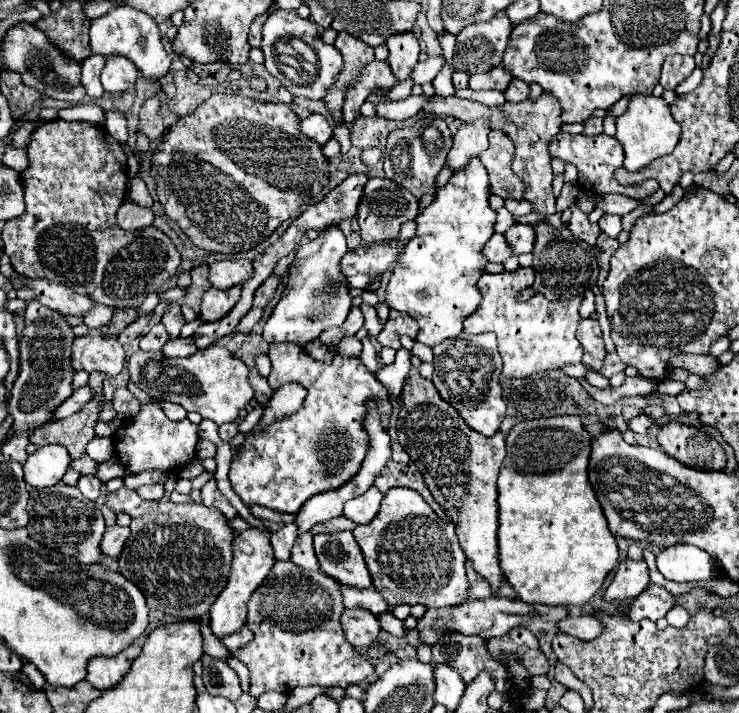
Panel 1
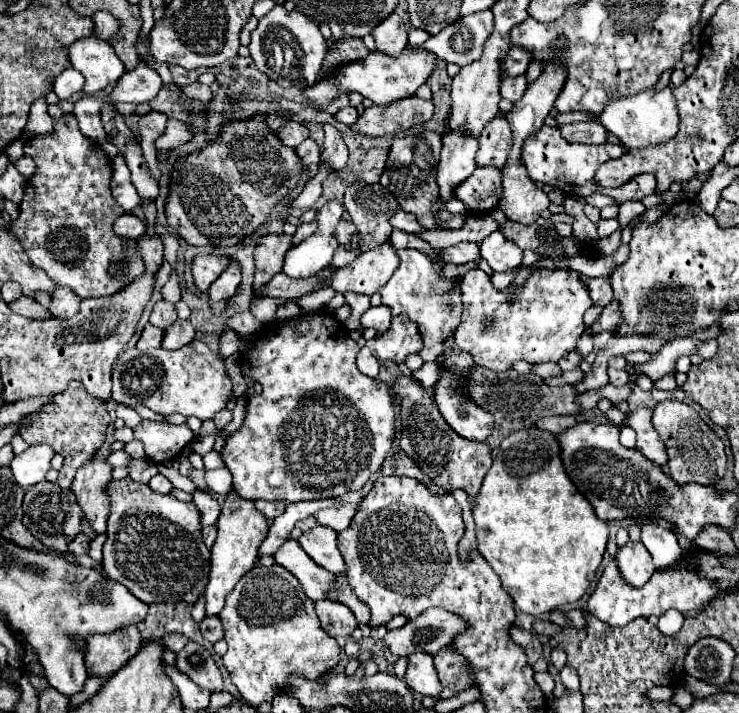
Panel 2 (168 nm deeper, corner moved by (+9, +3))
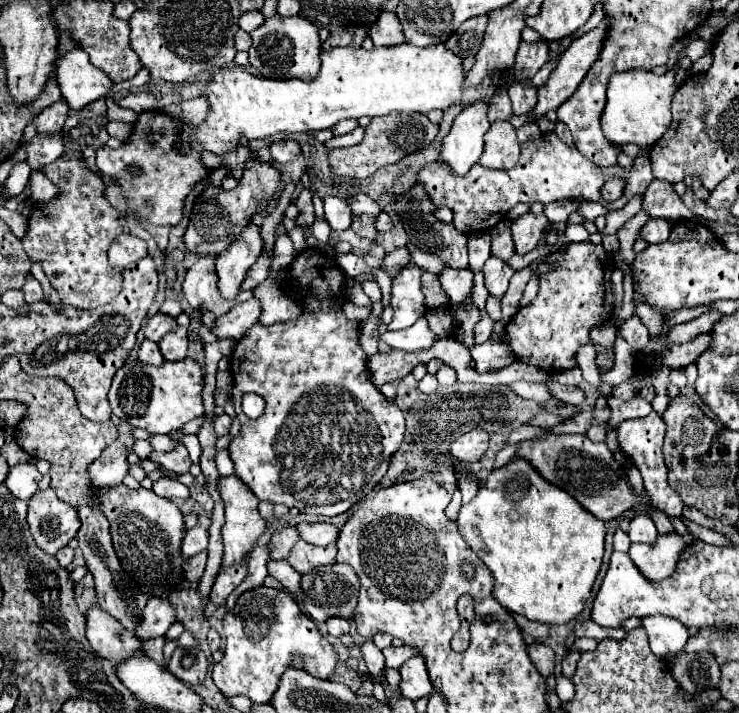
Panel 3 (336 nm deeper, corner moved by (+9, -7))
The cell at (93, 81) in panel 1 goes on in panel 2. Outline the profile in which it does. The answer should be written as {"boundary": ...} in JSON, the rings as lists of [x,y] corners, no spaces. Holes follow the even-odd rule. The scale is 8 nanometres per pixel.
{"boundary":[[[69,67],[55,79],[53,91],[57,93],[59,101],[69,101],[73,95],[79,95],[83,91],[83,77],[79,77],[79,73]]]}

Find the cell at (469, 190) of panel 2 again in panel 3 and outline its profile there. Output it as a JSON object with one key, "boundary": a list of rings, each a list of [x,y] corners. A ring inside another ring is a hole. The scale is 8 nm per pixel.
{"boundary":[[[543,133],[539,139],[529,139],[529,141],[521,143],[521,157],[519,157],[517,165],[509,171],[491,171],[477,163],[475,167],[471,167],[471,171],[467,175],[459,177],[459,175],[453,175],[447,165],[435,161],[419,171],[417,181],[427,189],[429,197],[433,199],[433,203],[437,207],[449,207],[453,211],[453,215],[455,215],[453,225],[459,231],[471,235],[471,233],[481,233],[481,231],[489,231],[491,227],[495,227],[495,223],[499,223],[501,217],[513,205],[517,205],[521,201],[523,203],[541,201],[547,205],[547,203],[563,201],[563,199],[587,199],[587,201],[601,203],[603,199],[599,195],[599,189],[607,177],[627,179],[623,197],[617,199],[615,203],[609,203],[607,205],[609,209],[621,209],[633,197],[643,197],[645,189],[653,181],[651,165],[643,151],[639,151],[635,155],[633,167],[629,167],[629,169],[623,169],[619,165],[601,169],[601,167],[595,167],[587,157],[583,157],[575,147],[569,147],[563,141],[559,141],[559,137],[555,133]]]}

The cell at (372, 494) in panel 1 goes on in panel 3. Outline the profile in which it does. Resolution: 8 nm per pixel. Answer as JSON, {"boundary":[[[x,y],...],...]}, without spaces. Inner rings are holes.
{"boundary":[[[299,523],[297,529],[301,531],[301,539],[313,545],[331,545],[339,537],[339,527],[333,523]]]}

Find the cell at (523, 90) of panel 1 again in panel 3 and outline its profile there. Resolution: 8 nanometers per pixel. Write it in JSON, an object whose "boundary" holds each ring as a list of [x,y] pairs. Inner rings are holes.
{"boundary":[[[515,81],[509,87],[509,97],[511,97],[511,103],[513,103],[513,113],[515,115],[525,115],[537,103],[537,89],[529,83]]]}

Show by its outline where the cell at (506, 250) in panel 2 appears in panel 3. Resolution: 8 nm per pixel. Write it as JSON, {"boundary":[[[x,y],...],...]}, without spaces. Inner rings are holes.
{"boundary":[[[491,255],[483,267],[483,275],[485,275],[485,287],[491,295],[495,297],[503,297],[507,287],[509,287],[509,279],[515,275],[515,271],[507,265],[507,261]]]}

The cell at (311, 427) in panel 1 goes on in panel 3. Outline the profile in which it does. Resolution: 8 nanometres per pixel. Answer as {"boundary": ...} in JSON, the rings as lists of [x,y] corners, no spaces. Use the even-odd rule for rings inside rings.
{"boundary":[[[307,249],[301,255],[297,255],[297,259],[289,267],[289,273],[291,273],[291,279],[287,279],[287,283],[299,283],[299,285],[291,285],[291,289],[295,289],[299,293],[317,295],[317,297],[323,299],[323,305],[321,305],[321,309],[317,313],[305,313],[303,311],[295,321],[275,323],[275,325],[269,325],[269,327],[265,327],[261,323],[255,323],[247,331],[247,335],[235,345],[233,355],[231,355],[231,371],[233,371],[233,381],[235,381],[235,387],[233,387],[233,405],[235,405],[237,417],[241,421],[241,433],[239,433],[239,437],[235,437],[231,441],[229,453],[231,453],[233,465],[235,465],[235,475],[249,487],[249,491],[259,501],[271,501],[271,503],[281,503],[281,505],[287,505],[287,507],[297,507],[301,513],[309,513],[309,515],[327,515],[327,517],[333,517],[333,515],[341,515],[341,513],[349,511],[357,501],[361,501],[385,477],[385,471],[387,471],[387,465],[389,465],[389,457],[403,443],[403,437],[405,437],[405,419],[403,419],[401,409],[393,401],[385,399],[385,395],[369,381],[369,373],[365,369],[367,367],[367,355],[359,347],[359,323],[345,319],[341,307],[335,309],[335,307],[329,305],[329,297],[331,295],[333,297],[341,295],[343,281],[345,281],[345,275],[343,275],[343,271],[339,271],[337,263],[333,259],[329,259],[329,257],[325,257],[317,249]],[[245,393],[257,393],[257,395],[261,395],[265,399],[265,413],[259,419],[249,419],[241,411],[241,397]]]}

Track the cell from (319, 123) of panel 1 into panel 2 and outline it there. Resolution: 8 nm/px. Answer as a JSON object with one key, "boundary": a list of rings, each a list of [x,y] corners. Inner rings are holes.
{"boundary":[[[287,121],[285,125],[279,127],[277,137],[281,139],[283,145],[287,147],[297,147],[301,141],[305,141],[309,137],[309,129],[303,123],[297,121]]]}

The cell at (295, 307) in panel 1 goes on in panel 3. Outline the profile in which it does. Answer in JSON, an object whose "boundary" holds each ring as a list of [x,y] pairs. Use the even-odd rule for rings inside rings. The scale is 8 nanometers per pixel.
{"boundary":[[[325,197],[325,219],[331,229],[347,229],[351,225],[351,207],[339,197]]]}

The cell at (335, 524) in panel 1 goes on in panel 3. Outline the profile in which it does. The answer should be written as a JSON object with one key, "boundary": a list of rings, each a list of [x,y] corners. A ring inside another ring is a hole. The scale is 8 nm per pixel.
{"boundary":[[[287,527],[279,533],[275,533],[269,541],[271,559],[285,559],[297,541],[299,541],[299,529],[295,529],[295,527]]]}

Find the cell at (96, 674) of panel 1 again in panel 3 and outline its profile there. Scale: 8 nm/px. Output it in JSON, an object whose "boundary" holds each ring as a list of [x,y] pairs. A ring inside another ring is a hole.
{"boundary":[[[97,605],[87,611],[85,619],[87,639],[99,657],[119,665],[127,657],[141,655],[139,647],[143,641],[133,631],[121,627],[119,621],[115,621],[109,613],[101,611]]]}

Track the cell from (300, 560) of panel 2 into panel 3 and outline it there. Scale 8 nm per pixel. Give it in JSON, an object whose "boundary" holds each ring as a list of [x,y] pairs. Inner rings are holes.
{"boundary":[[[269,561],[267,569],[269,569],[269,575],[273,575],[283,587],[287,587],[295,599],[299,599],[299,595],[303,595],[303,589],[299,587],[303,575],[297,573],[287,561]]]}

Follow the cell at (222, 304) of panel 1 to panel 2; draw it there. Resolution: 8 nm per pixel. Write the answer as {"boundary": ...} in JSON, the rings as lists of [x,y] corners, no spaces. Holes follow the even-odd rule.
{"boundary":[[[231,259],[231,265],[217,277],[217,281],[209,289],[211,303],[231,299],[239,287],[239,283],[241,283],[241,265],[237,259]]]}

